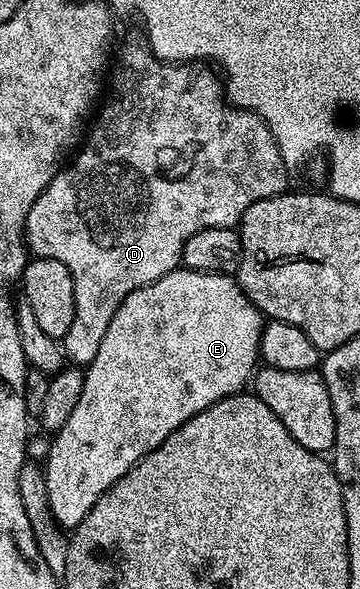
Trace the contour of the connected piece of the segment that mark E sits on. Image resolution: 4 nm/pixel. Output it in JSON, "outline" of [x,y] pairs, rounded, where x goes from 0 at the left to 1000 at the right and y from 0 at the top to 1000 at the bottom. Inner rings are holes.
{"outline":[[[489,455],[458,469],[447,469],[447,475],[436,475],[425,482],[403,482],[392,489],[358,496],[358,503],[347,503],[336,523],[325,523],[325,530],[314,530],[314,543],[303,543],[303,557],[292,562],[292,572],[281,576],[281,598],[269,598],[269,604],[258,604],[258,611],[236,623],[225,679],[214,679],[214,693],[203,693],[192,713],[181,713],[175,725],[150,732],[147,742],[139,745],[142,764],[125,783],[131,834],[136,835],[142,873],[167,895],[203,896],[214,890],[225,890],[225,883],[236,883],[247,862],[258,862],[258,856],[269,856],[278,842],[306,825],[325,822],[325,815],[336,815],[336,808],[347,808],[347,801],[358,801],[358,795],[369,795],[403,772],[433,764],[483,730],[503,727],[503,720],[514,720],[514,713],[525,713],[547,699],[603,686],[603,679],[667,667],[683,657],[675,654],[683,649],[689,654],[711,633],[714,616],[722,613],[719,579],[733,552],[733,535],[722,533],[717,523],[692,509],[692,503],[681,503],[661,477],[639,465],[583,465],[581,462]]]}

